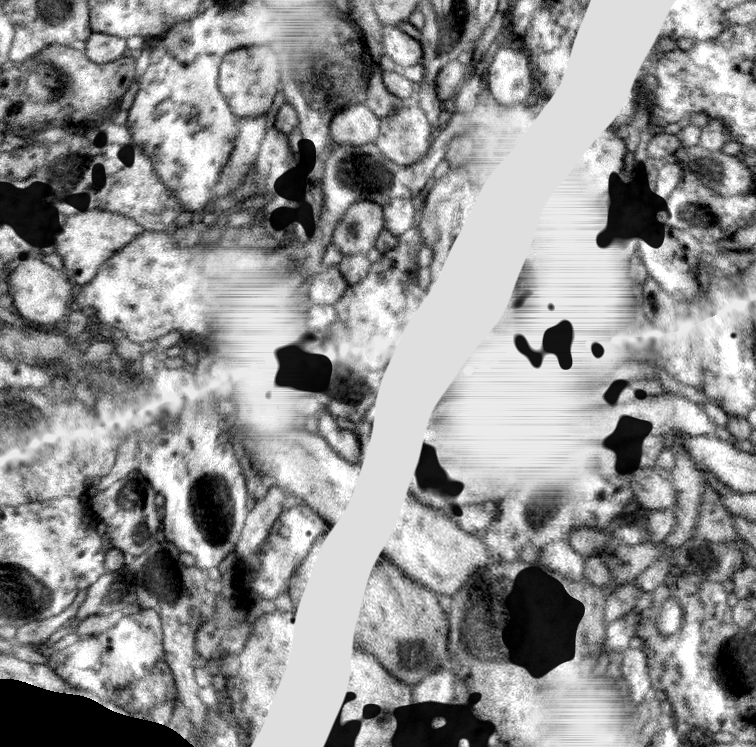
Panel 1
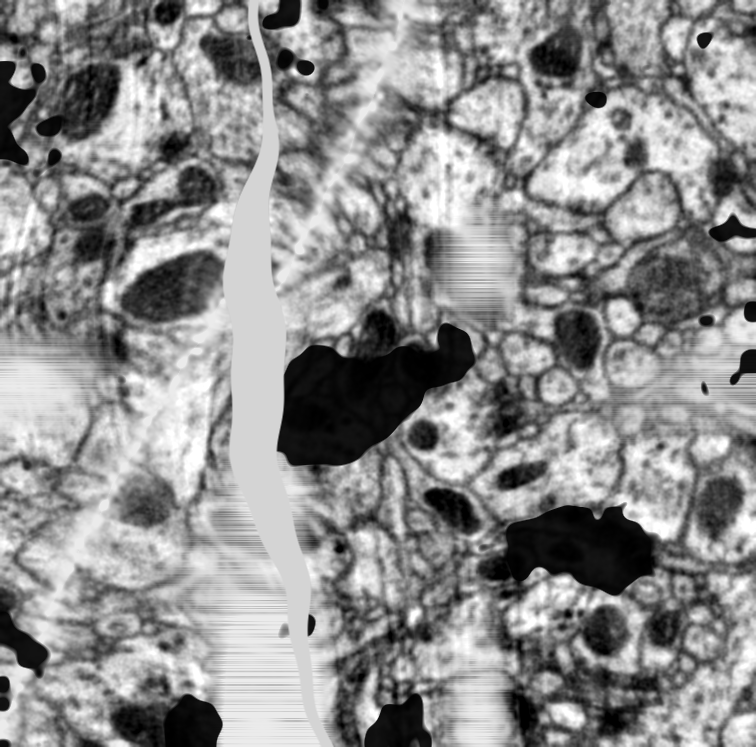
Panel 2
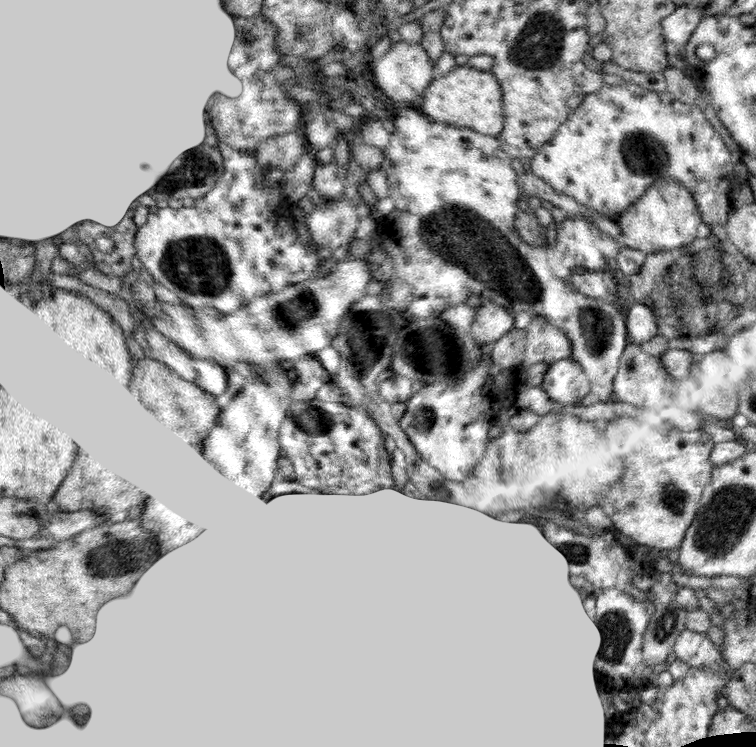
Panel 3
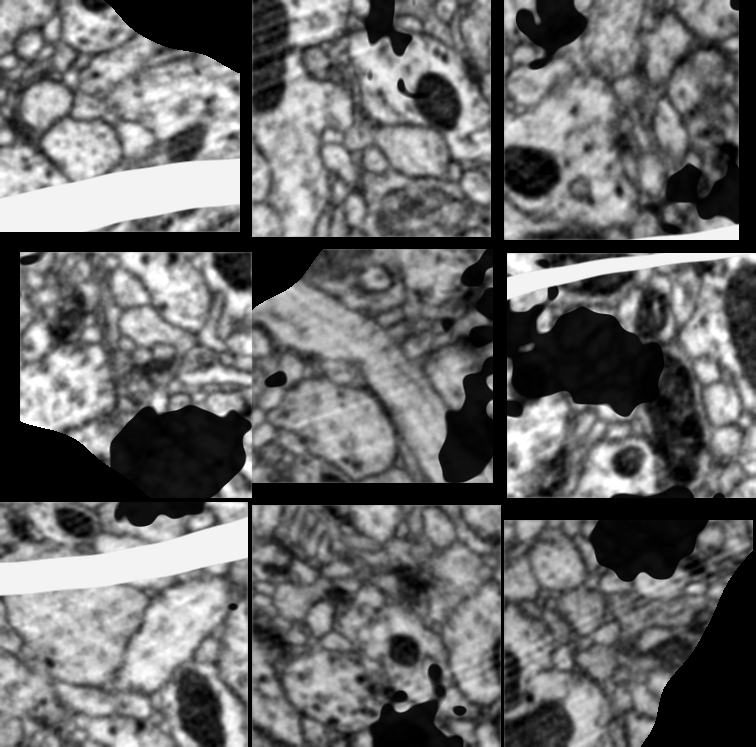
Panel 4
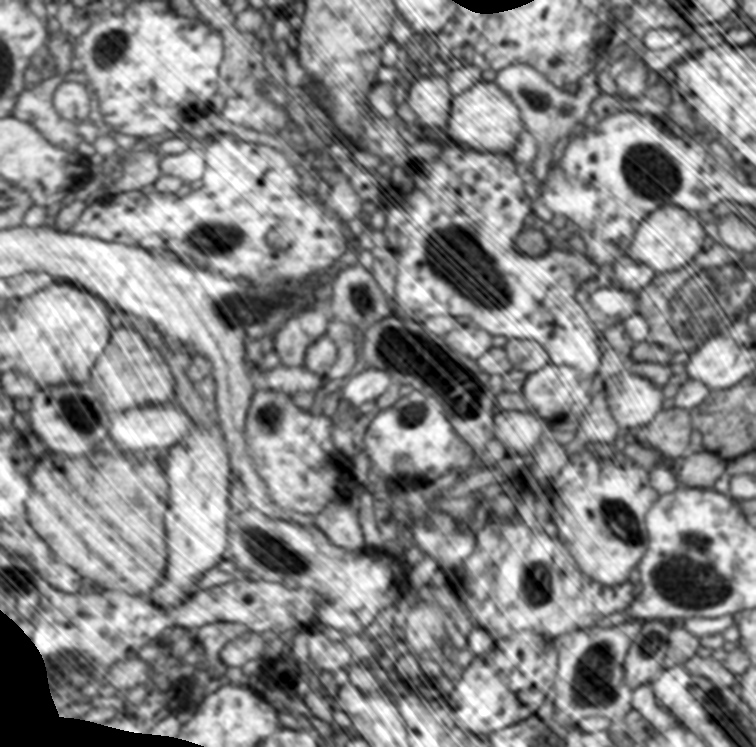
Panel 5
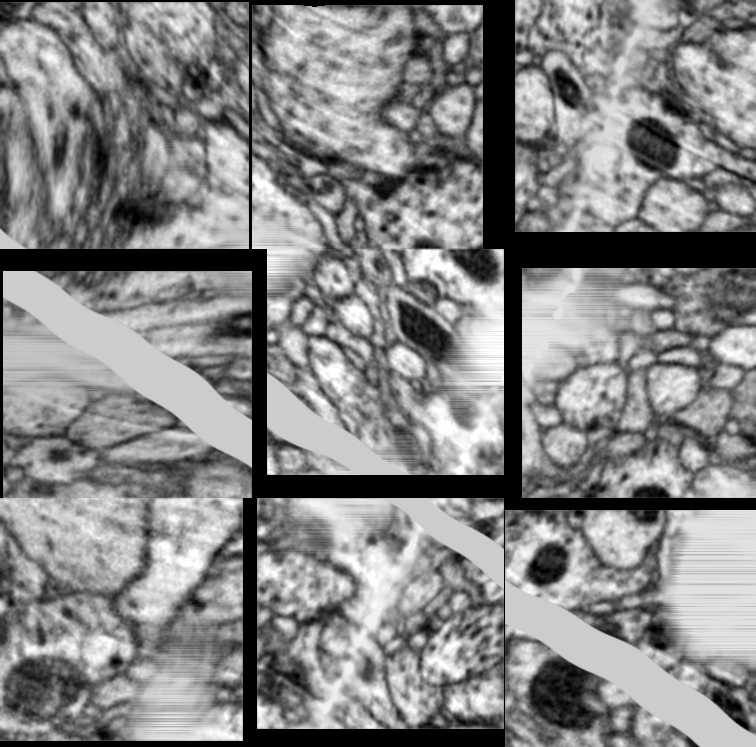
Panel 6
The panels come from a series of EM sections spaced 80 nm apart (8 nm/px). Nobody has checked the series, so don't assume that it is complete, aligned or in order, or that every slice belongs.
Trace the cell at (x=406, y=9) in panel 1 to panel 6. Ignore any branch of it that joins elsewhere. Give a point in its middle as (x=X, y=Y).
(x=749, y=348)

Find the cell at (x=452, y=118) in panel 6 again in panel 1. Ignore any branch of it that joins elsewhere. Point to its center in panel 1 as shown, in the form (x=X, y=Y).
(x=42, y=292)

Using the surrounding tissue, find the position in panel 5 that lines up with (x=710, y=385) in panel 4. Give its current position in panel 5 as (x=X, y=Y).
(x=451, y=333)

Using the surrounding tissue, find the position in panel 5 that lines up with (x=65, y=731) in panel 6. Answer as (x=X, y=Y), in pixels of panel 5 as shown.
(x=91, y=715)

